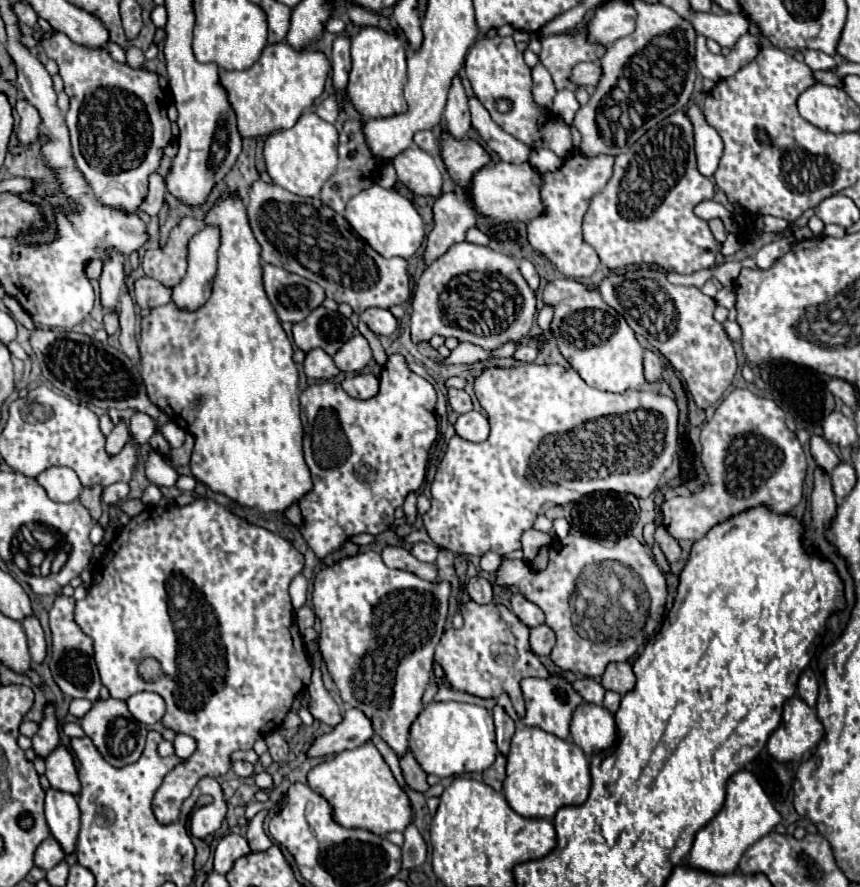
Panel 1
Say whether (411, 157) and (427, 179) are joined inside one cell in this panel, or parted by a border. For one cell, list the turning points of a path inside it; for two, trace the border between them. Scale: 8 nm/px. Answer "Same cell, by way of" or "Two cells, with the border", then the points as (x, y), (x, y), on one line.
Same cell, by way of (425, 166)

